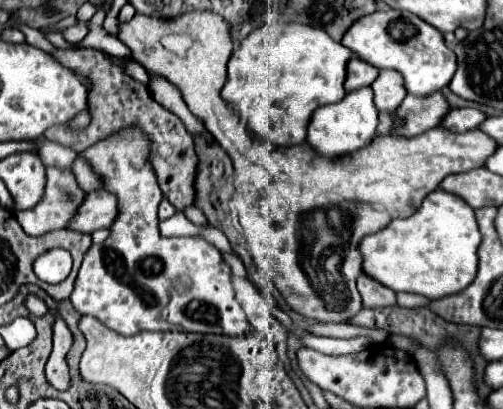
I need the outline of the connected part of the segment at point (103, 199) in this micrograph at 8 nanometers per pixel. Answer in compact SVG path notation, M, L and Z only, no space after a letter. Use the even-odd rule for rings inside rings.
M99 189L85 195L83 203L75 211L75 217L69 221L67 227L79 233L92 233L93 243L103 243L110 235L109 227L115 215L117 215L115 195Z

